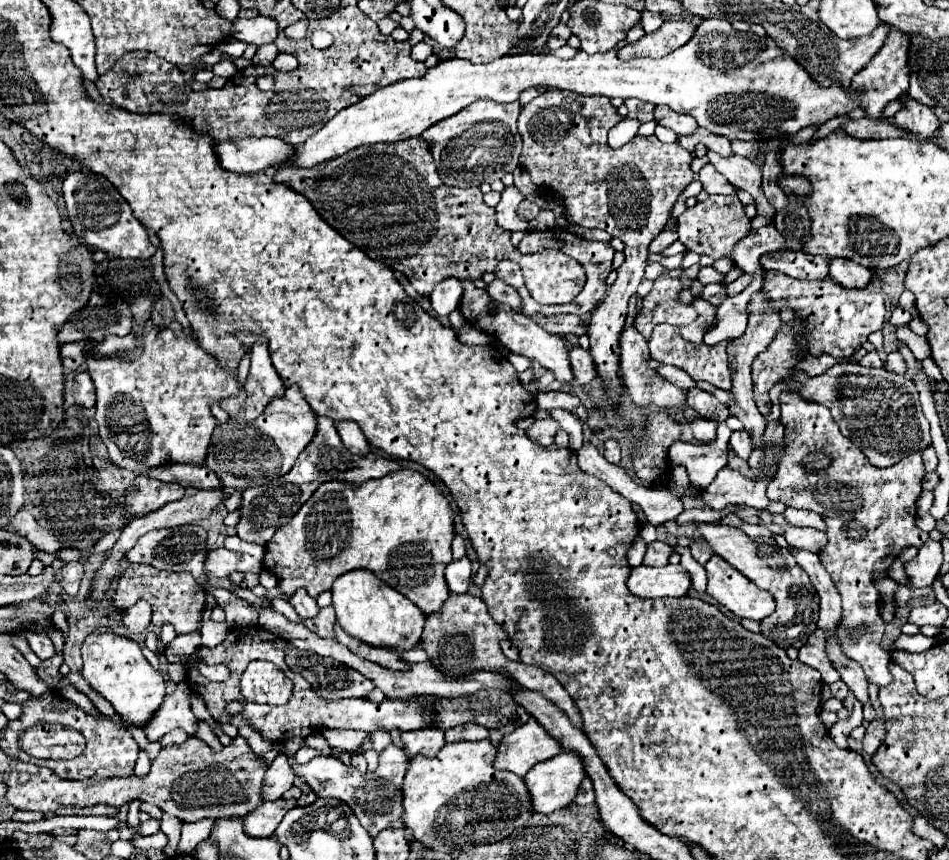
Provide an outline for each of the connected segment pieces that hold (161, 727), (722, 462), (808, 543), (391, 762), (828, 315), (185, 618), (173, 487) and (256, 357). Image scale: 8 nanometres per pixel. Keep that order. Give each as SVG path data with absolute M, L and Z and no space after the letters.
M179 683L177 691L163 699L163 707L155 711L151 723L147 723L147 727L141 727L149 741L159 741L167 731L175 727L183 727L189 737L195 733L197 717L191 713L191 703L187 699L189 691L191 689L187 683Z
M725 421L719 423L719 439L711 445L693 445L685 441L677 441L669 447L667 459L671 467L683 465L687 469L689 481L697 489L705 489L721 467L727 465L727 445L729 445L731 429L725 425Z
M772 514L773 522L784 529L784 536L792 547L807 549L813 553L819 553L823 543L827 543L825 533L811 527L794 527L785 520L783 514Z
M393 743L379 753L377 769L367 771L365 775L353 765L347 767L337 757L315 757L305 765L299 765L291 759L291 767L311 785L311 789L319 797L337 797L347 803L371 837L375 837L379 831L391 827L393 821L403 817L403 775L407 773L409 757L401 747L395 747Z
M779 271L765 273L763 291L781 309L785 303L805 321L809 353L813 357L833 355L851 357L867 341L869 333L879 331L885 321L885 297L883 293L871 293L867 289L849 289L833 279L823 281L799 281Z
M129 565L125 573L119 577L113 605L119 609L127 609L135 605L135 601L145 599L153 607L153 625L161 627L163 623L173 623L177 635L179 633L191 633L201 627L201 615L205 607L205 591L195 583L191 573L169 573L159 571L155 567L147 565Z
M139 475L135 479L135 489L131 489L127 495L127 503L129 503L131 515L139 517L171 501L177 501L183 495L185 495L185 489L179 487L179 483L163 483L163 481Z
M259 337L255 341L253 353L251 353L251 369L249 369L249 375L245 381L247 399L245 399L243 407L239 406L239 403L234 403L232 397L222 399L220 405L230 418L239 415L241 419L251 421L251 419L259 417L263 413L265 405L273 397L281 395L283 391L285 391L285 385L281 383L271 359L269 359L269 341Z

